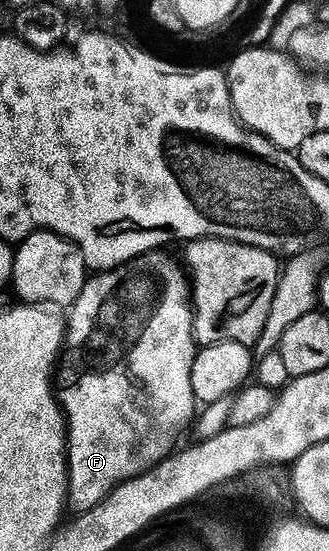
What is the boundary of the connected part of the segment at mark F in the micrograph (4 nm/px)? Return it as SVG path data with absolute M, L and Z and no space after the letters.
M165 250L145 252L126 264L98 271L86 279L83 290L74 298L67 308L67 323L65 325L65 343L59 357L59 367L55 372L55 395L57 403L61 405L67 417L67 463L69 466L69 491L67 504L78 513L85 512L91 506L100 502L108 492L112 492L122 480L136 476L146 466L152 465L166 451L173 431L180 424L194 419L195 401L191 390L191 362L197 353L198 345L193 335L193 301L191 299L191 284L187 279L187 272L180 263L177 264L165 253Z

